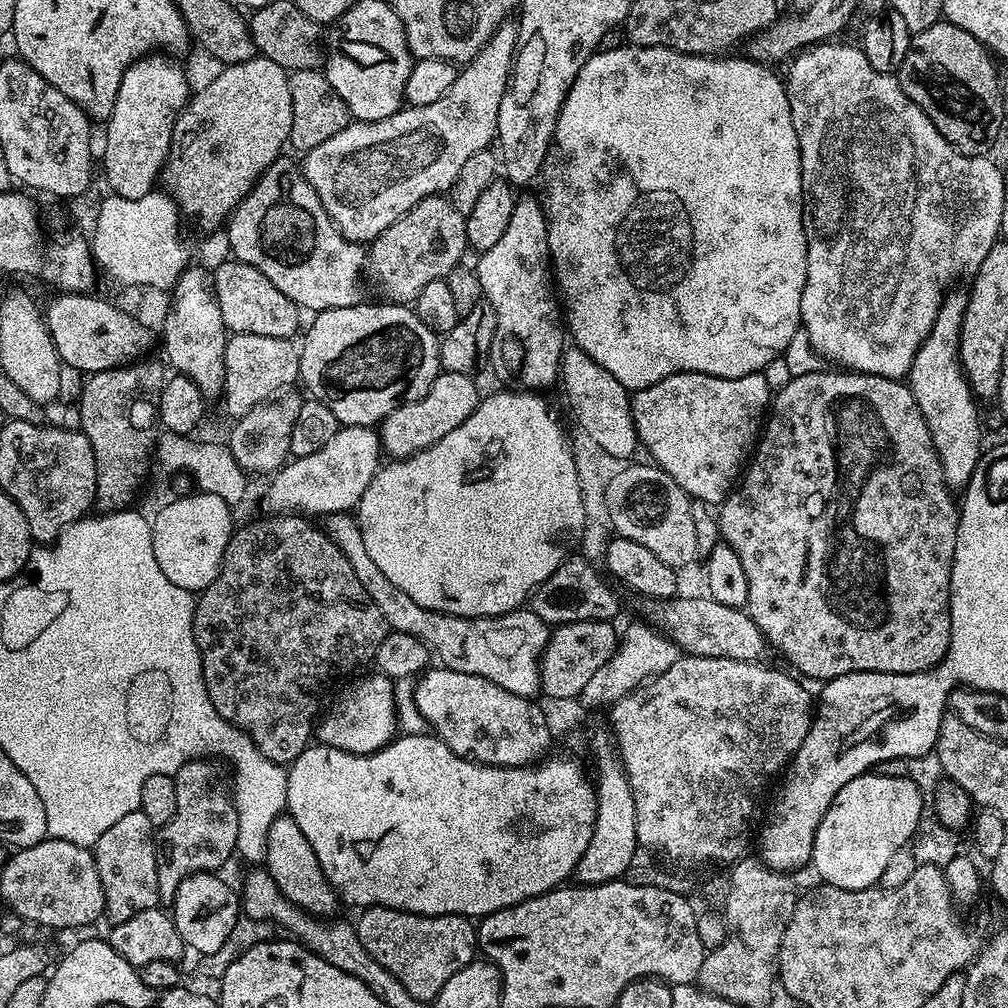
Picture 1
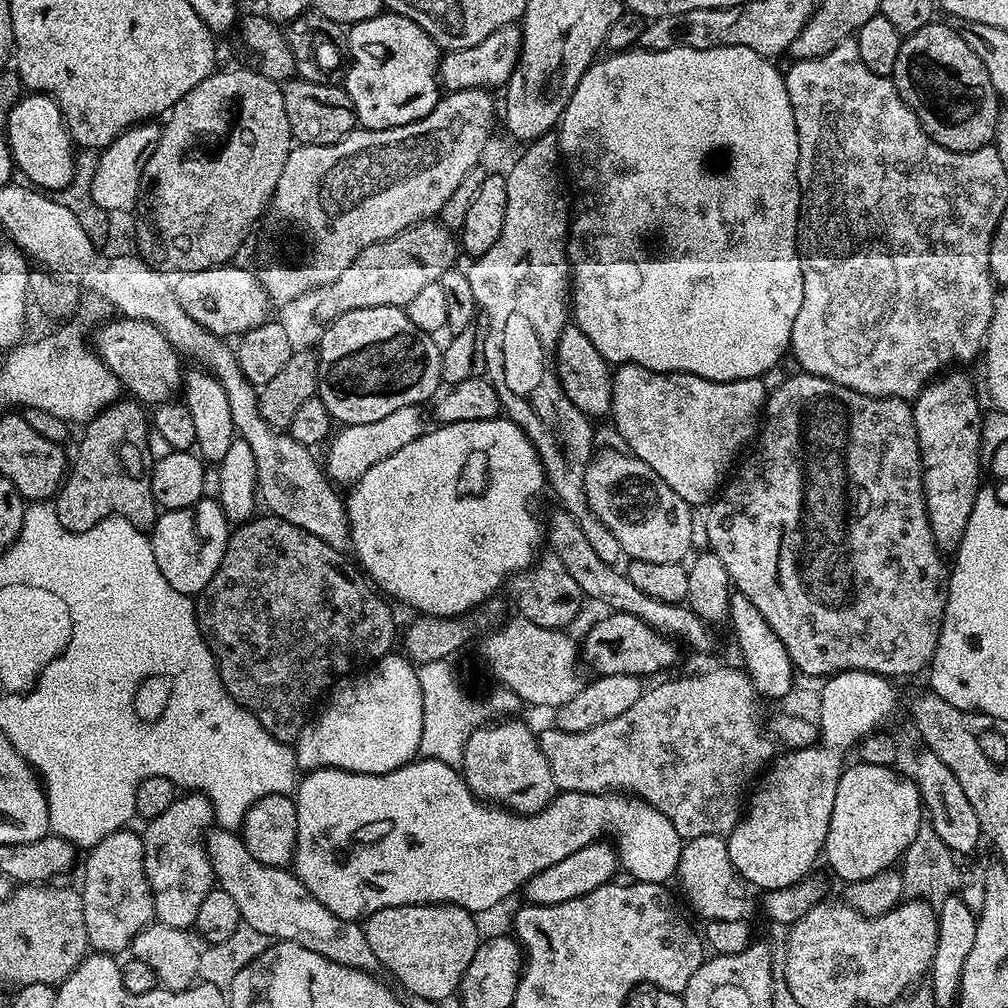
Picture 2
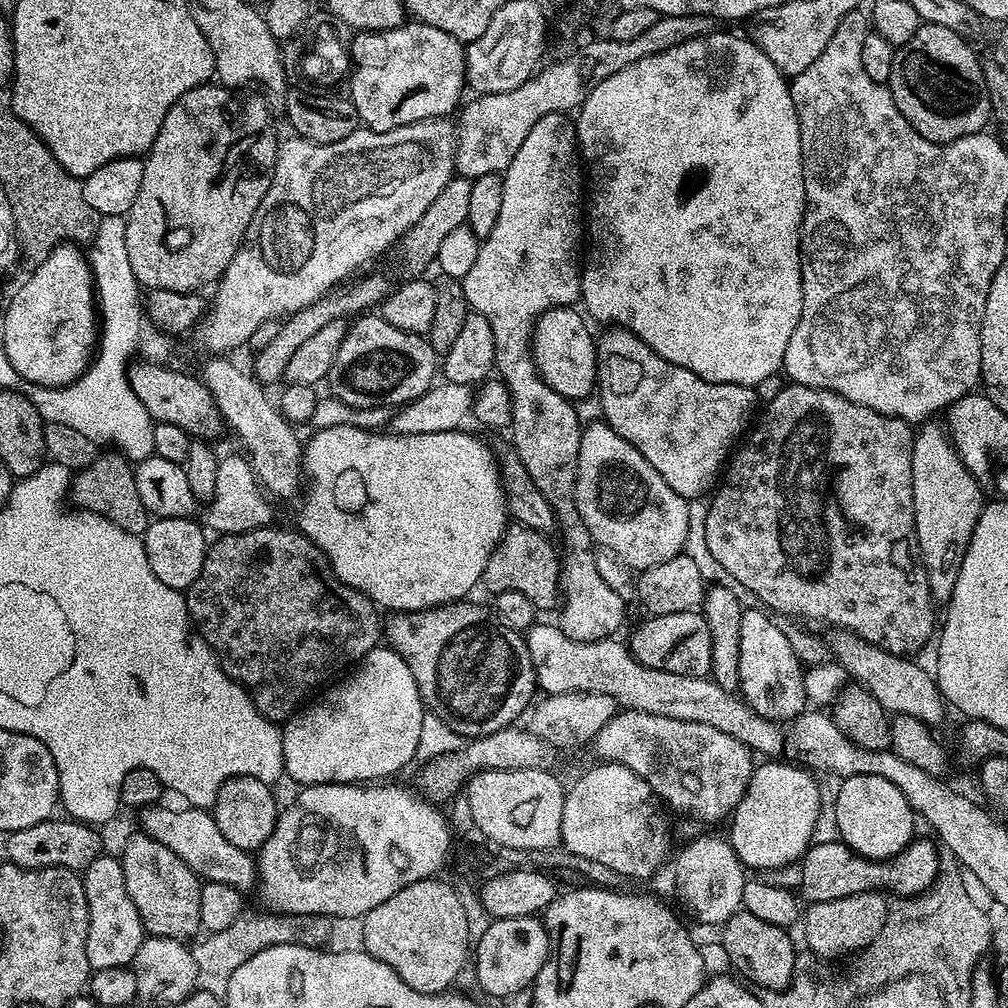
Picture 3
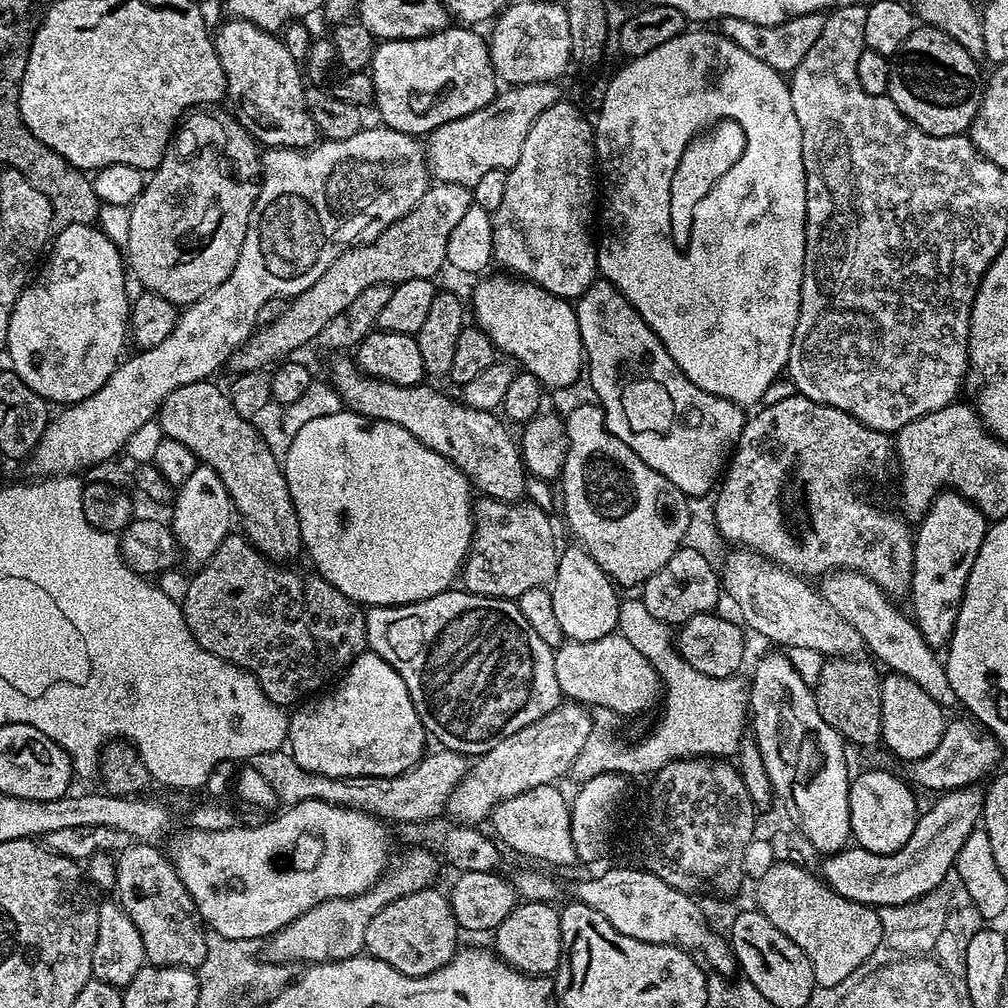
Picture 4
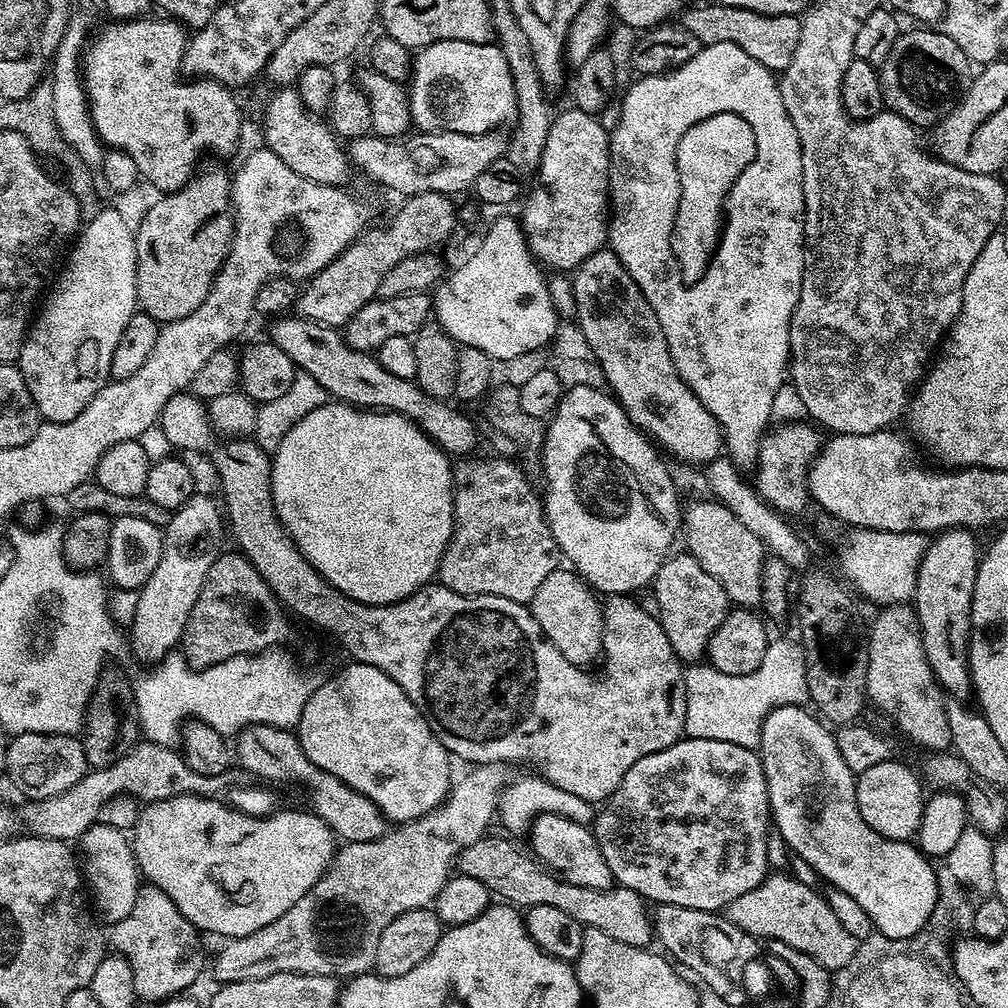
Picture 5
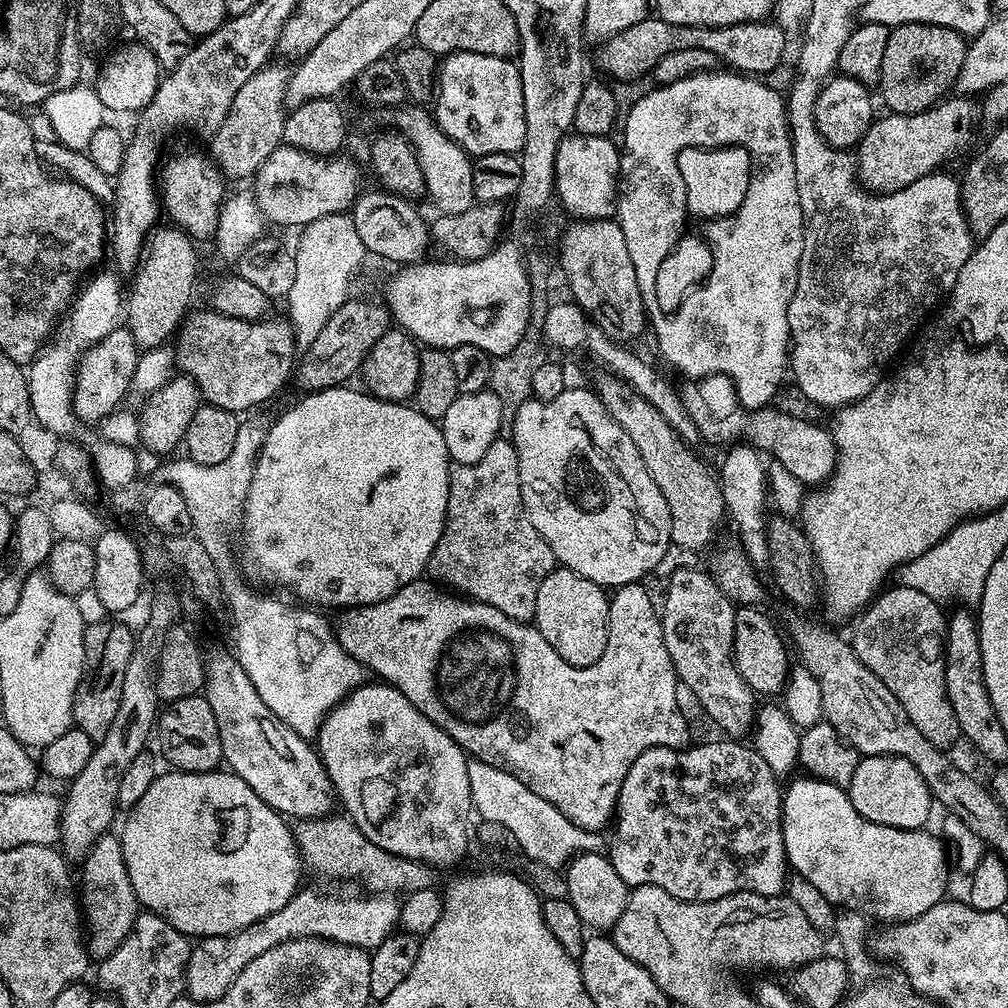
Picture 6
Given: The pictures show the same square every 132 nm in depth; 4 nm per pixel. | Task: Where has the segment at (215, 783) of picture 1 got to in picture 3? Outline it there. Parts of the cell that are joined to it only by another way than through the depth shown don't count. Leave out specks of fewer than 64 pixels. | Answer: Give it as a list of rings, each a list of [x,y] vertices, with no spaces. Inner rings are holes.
[[[137,834],[124,844],[124,856],[120,860],[126,874],[126,890],[144,923],[144,931],[150,936],[191,941],[196,931],[201,931],[200,889],[202,881],[174,850],[166,850],[162,842]]]

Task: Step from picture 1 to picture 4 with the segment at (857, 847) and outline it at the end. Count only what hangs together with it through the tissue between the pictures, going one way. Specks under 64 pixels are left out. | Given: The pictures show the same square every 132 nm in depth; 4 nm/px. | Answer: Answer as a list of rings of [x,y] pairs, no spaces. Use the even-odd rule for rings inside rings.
[[[864,772],[851,777],[848,785],[851,839],[859,847],[879,855],[890,855],[906,845],[913,834],[918,817],[916,796],[901,780],[892,772]]]

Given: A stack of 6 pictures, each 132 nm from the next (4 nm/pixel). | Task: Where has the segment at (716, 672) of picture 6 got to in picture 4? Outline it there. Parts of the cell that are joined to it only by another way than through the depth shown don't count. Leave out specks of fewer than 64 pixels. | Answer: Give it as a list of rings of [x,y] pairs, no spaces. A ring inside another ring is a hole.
[[[681,546],[662,566],[642,585],[642,599],[650,614],[669,626],[679,626],[686,623],[690,617],[700,612],[713,611],[722,600],[722,580],[717,569],[707,561],[695,548]]]

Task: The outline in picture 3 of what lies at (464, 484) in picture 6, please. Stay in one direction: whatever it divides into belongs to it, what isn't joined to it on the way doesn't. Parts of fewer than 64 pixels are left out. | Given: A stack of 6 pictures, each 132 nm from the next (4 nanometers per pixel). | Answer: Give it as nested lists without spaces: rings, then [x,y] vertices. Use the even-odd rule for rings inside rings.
[[[513,523],[505,532],[500,544],[492,552],[486,562],[483,587],[488,587],[492,594],[506,590],[518,590],[518,594],[526,594],[537,610],[555,609],[560,595],[560,561],[558,548],[548,541],[543,532],[535,532],[526,526]]]

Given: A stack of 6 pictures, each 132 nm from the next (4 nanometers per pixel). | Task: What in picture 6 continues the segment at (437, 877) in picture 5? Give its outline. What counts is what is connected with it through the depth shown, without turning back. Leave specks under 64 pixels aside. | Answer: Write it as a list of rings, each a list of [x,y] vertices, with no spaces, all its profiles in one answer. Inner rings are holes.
[[[307,886],[301,887],[290,898],[290,902],[282,906],[282,910],[271,912],[266,918],[237,932],[225,936],[203,937],[193,947],[188,959],[188,969],[184,971],[187,995],[205,1002],[222,998],[222,994],[230,990],[234,978],[238,978],[238,974],[242,974],[242,970],[246,970],[246,966],[250,966],[250,962],[258,958],[258,954],[266,954],[266,950],[274,950],[274,946],[287,940],[317,936],[355,948],[377,948],[397,927],[401,901],[392,894],[369,894],[359,887],[340,887],[344,888],[337,892],[315,892]]]

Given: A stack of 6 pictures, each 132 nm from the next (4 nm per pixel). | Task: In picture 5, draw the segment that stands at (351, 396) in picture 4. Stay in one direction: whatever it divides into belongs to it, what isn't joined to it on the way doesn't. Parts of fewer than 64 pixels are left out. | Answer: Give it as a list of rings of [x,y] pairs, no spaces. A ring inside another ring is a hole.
[[[280,314],[272,322],[271,343],[289,356],[299,371],[310,374],[324,387],[333,401],[351,404],[354,408],[397,412],[414,421],[449,457],[464,458],[475,453],[472,451],[476,448],[476,428],[466,413],[455,408],[455,403],[426,394],[415,380],[394,378],[390,370],[376,361],[373,353],[352,348],[337,329],[329,328],[327,324],[307,320],[299,314]]]

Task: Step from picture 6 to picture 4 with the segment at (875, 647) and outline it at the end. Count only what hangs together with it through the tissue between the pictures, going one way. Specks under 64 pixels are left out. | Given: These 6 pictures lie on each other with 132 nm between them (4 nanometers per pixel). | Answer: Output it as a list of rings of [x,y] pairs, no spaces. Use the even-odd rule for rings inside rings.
[[[888,674],[880,681],[882,690],[882,734],[883,747],[888,747],[898,759],[911,762],[918,758],[926,758],[942,742],[946,719],[945,709],[918,686],[918,682],[910,682],[910,678]]]

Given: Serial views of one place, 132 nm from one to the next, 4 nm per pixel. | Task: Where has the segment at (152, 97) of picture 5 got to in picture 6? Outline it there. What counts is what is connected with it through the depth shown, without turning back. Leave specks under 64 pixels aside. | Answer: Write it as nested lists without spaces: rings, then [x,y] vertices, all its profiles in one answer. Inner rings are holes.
[[[180,152],[163,161],[158,172],[162,185],[162,208],[171,223],[183,229],[194,240],[211,241],[218,230],[220,211],[226,199],[226,177],[211,155],[200,152]]]

